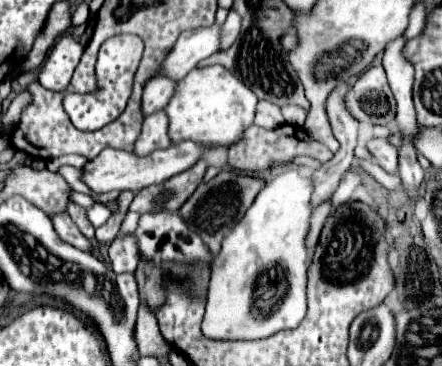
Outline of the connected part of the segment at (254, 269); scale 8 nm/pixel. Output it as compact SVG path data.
M303 167L283 169L271 181L267 181L267 185L259 191L255 203L249 207L245 217L225 237L219 255L213 259L209 295L207 295L207 309L205 309L205 317L203 317L203 333L209 339L241 339L241 341L265 339L265 337L271 337L271 335L275 335L283 329L293 329L303 321L303 317L307 313L307 247L305 247L305 239L307 239L307 233L309 233L309 227L311 227L311 213L313 213L311 195L313 195L313 179L311 179L311 175L303 173Z

